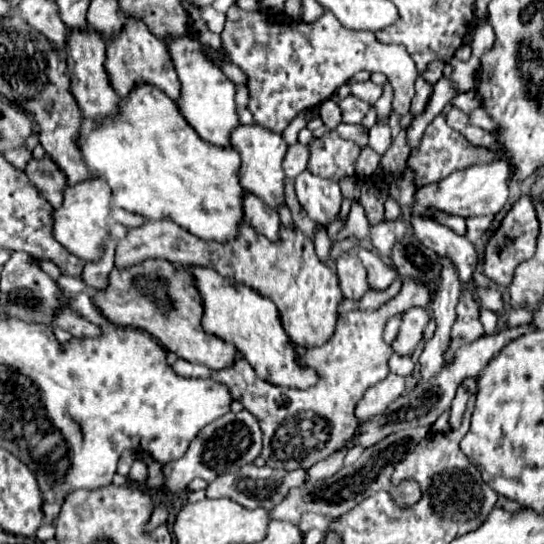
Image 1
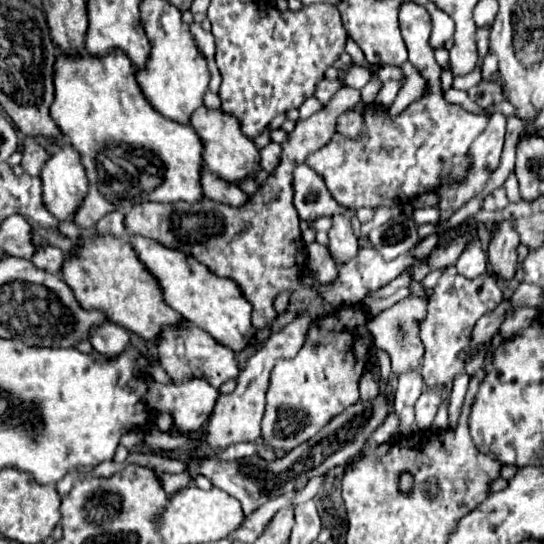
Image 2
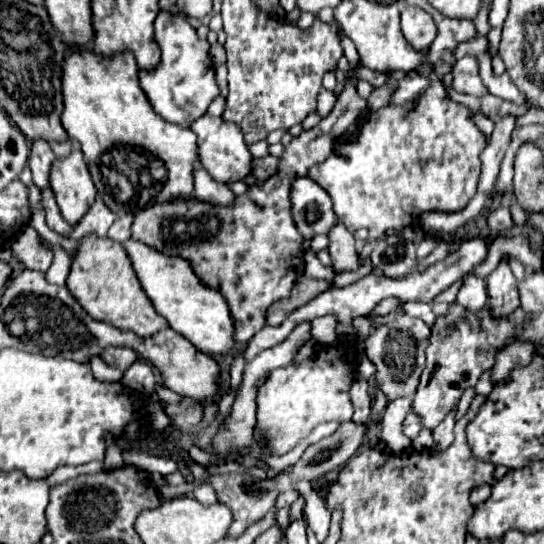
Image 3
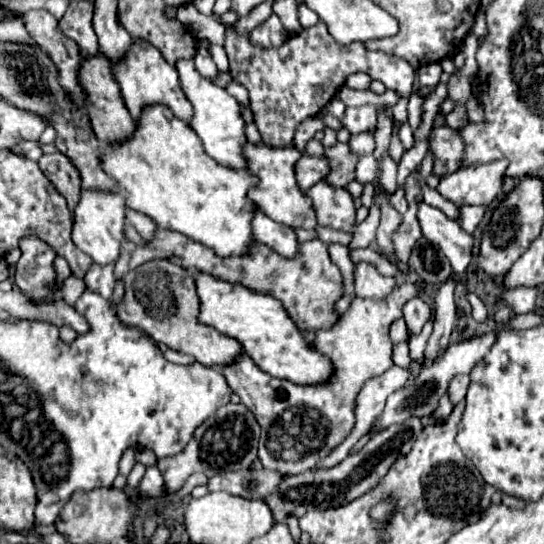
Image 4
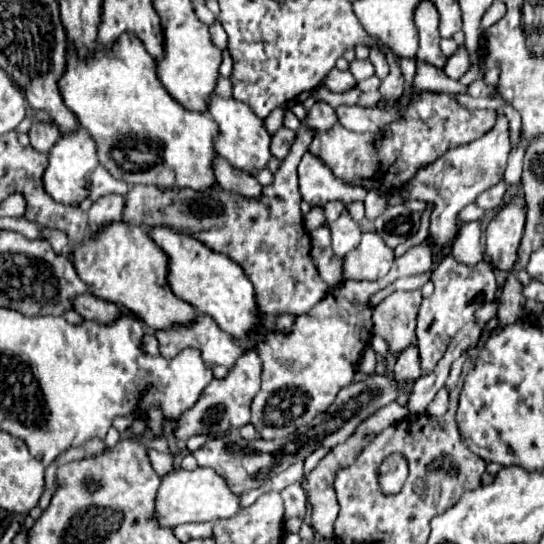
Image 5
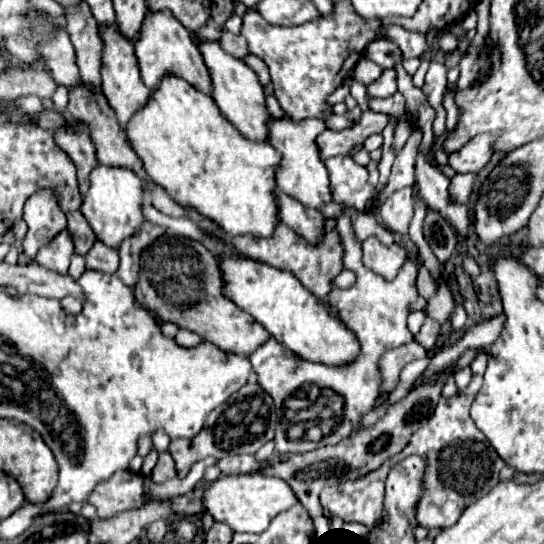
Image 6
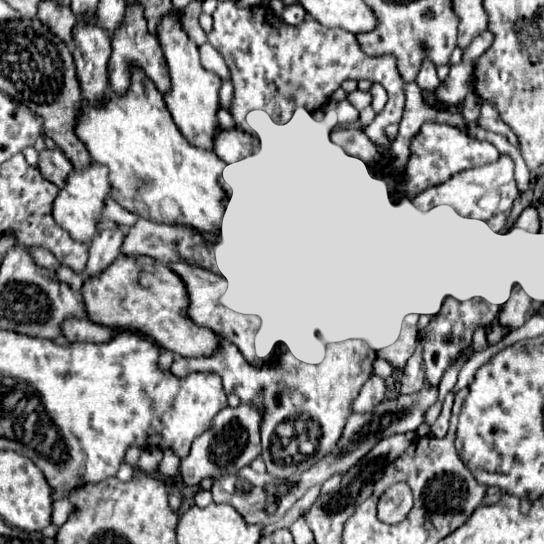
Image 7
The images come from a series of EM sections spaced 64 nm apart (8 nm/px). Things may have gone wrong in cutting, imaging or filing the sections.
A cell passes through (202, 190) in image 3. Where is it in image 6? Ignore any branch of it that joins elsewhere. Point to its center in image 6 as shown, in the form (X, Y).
(308, 222)

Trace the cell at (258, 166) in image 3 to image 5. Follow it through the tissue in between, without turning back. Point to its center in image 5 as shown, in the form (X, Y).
(280, 142)

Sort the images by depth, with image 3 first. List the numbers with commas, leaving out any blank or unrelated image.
3, 2, 5, 7, 1, 4, 6

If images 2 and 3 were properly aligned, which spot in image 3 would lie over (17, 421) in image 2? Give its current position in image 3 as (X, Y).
(15, 423)

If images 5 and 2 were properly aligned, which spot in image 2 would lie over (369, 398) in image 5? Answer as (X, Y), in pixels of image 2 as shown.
(377, 408)

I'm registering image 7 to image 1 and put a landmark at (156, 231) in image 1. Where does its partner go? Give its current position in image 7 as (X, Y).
(154, 233)

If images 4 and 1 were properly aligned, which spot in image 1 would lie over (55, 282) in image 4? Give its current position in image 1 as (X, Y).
(44, 283)

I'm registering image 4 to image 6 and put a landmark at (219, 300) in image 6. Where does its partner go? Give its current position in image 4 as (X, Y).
(204, 320)

